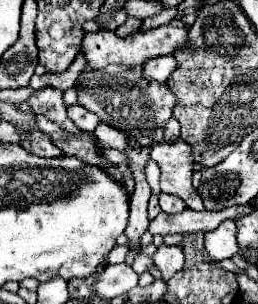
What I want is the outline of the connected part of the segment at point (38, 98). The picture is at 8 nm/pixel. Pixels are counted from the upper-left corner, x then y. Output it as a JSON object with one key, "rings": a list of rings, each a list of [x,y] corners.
{"rings":[[[43,87],[27,99],[27,105],[35,115],[45,115],[47,119],[55,121],[65,131],[71,131],[71,133],[79,131],[75,125],[71,125],[71,121],[67,117],[67,105],[63,103],[63,91],[61,89]]]}

